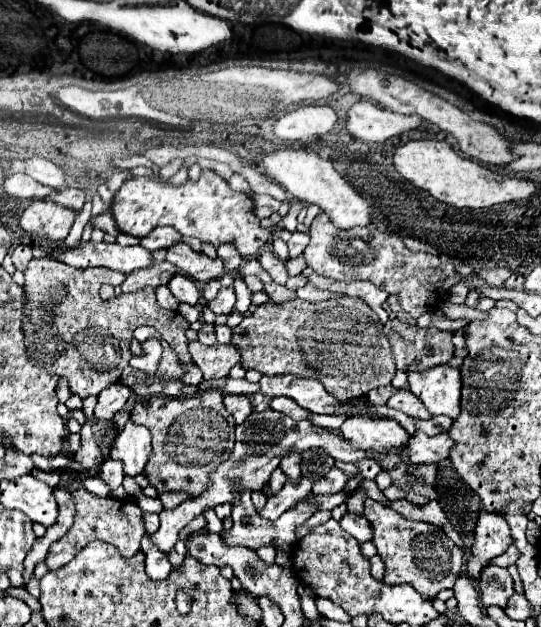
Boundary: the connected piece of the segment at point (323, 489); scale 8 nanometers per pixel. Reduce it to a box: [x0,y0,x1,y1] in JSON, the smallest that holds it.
[313,466,349,494]

